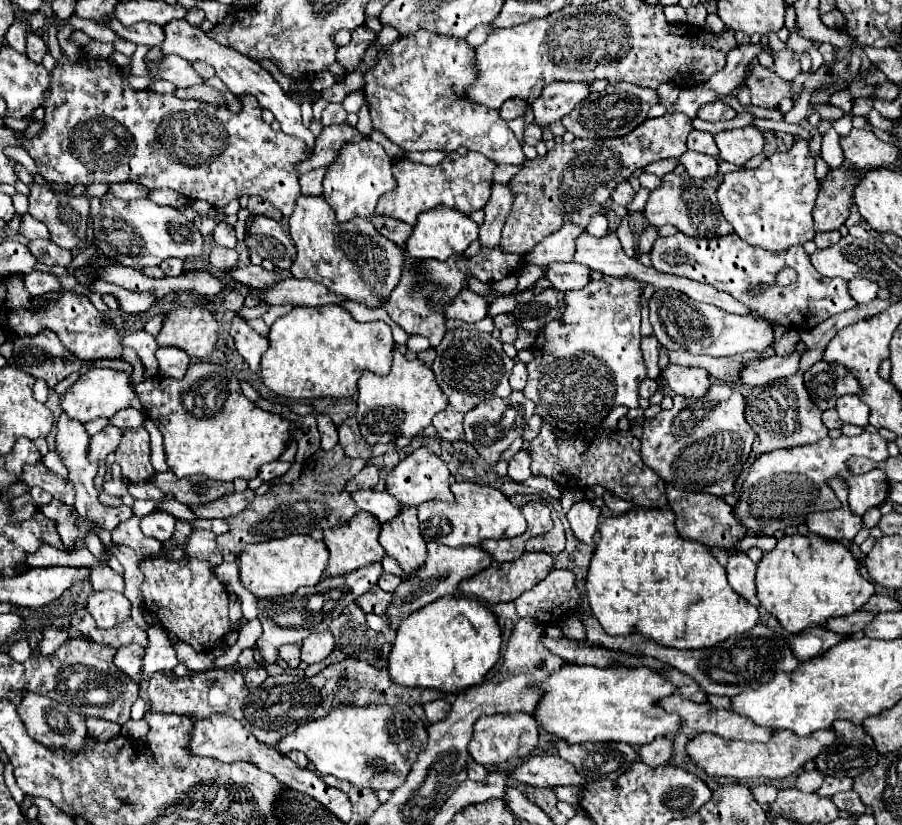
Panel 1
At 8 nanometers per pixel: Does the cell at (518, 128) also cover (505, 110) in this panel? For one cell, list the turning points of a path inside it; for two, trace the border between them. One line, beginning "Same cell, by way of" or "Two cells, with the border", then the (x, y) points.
Two cells, with the border (508, 121), (513, 121), (514, 119), (525, 116), (527, 110), (529, 110), (529, 108), (531, 107)

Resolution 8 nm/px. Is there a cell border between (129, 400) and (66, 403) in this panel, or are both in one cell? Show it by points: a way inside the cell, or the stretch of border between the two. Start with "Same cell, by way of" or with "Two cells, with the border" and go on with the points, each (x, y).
Same cell, by way of (97, 397)

